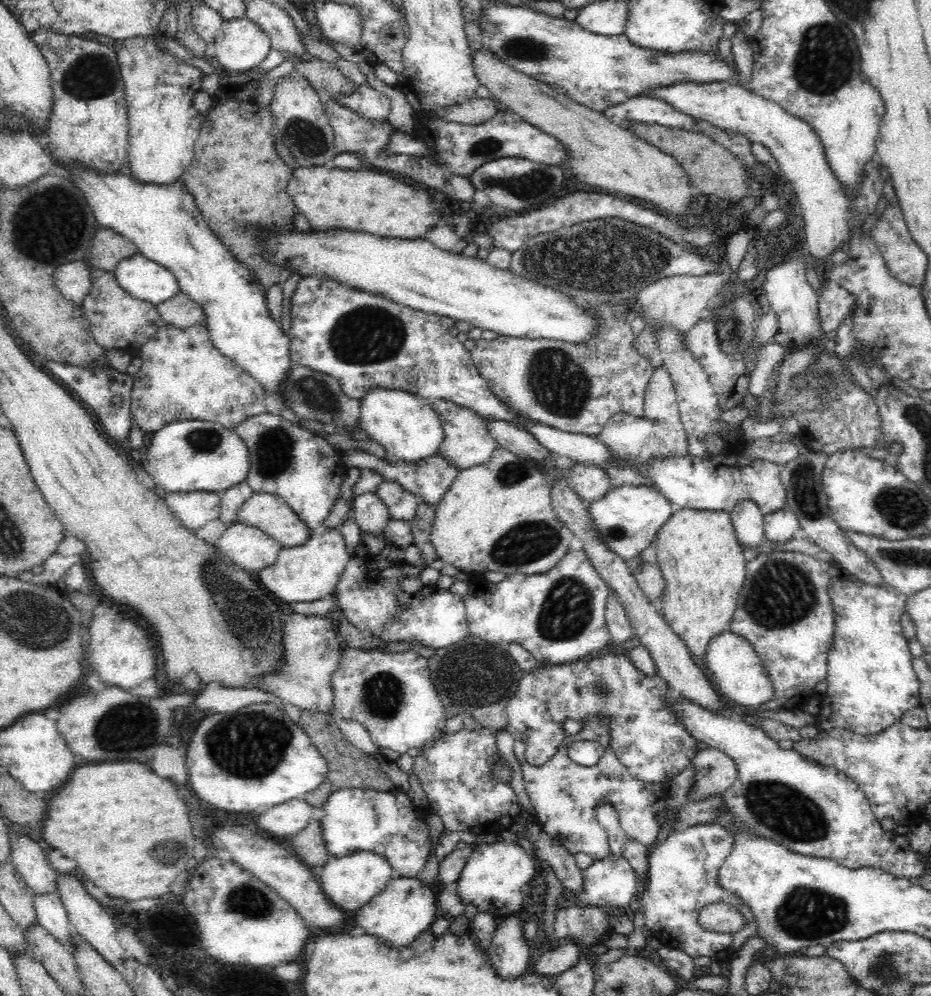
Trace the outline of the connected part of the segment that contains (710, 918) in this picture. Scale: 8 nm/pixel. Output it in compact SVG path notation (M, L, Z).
M716 903L708 904L708 906L702 908L698 916L698 923L706 930L719 932L722 936L734 936L735 933L743 928L745 920L738 908L726 903Z

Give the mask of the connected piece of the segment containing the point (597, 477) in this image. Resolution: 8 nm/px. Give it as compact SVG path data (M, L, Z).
M575 463L568 485L584 502L594 502L606 496L606 492L612 487L612 480L605 471L600 466L591 468Z

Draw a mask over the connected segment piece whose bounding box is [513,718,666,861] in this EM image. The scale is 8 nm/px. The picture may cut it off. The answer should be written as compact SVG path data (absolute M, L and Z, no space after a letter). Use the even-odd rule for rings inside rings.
M597 718L582 722L582 730L576 735L563 738L559 752L539 768L525 765L524 755L528 738L526 733L513 732L515 746L514 756L518 763L522 763L525 791L536 812L534 823L543 832L553 836L573 855L577 852L589 854L593 860L600 860L610 855L607 834L596 819L595 808L599 802L610 803L619 815L623 831L636 842L648 846L657 841L660 825L657 814L665 808L666 785L663 782L644 782L635 779L627 768L619 762L616 754L610 748L609 724ZM596 739L606 748L606 753L600 761L591 767L575 764L567 756L566 750L572 742Z

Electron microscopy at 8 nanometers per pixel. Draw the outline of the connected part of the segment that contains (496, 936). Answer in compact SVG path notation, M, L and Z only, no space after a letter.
M516 912L497 922L492 934L488 957L496 975L504 980L515 980L525 974L530 963L531 941L525 941L523 921Z

